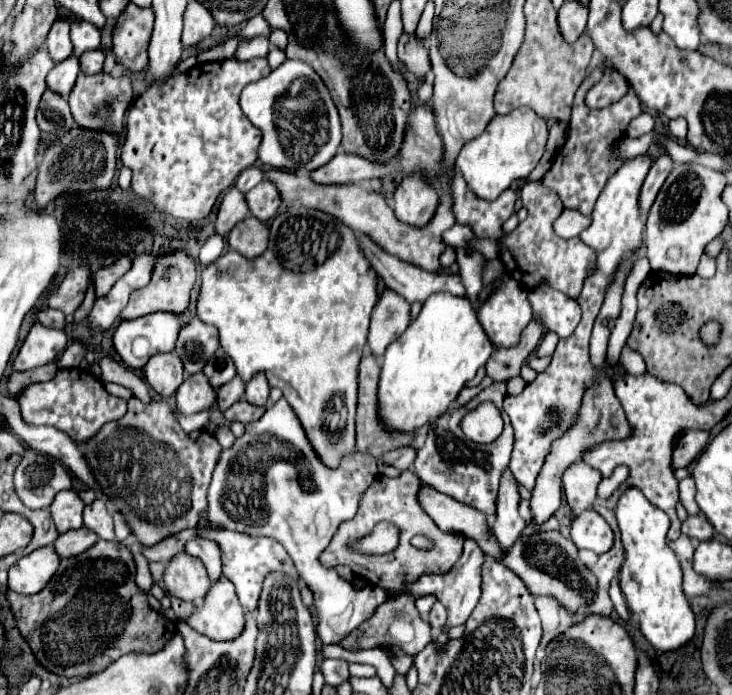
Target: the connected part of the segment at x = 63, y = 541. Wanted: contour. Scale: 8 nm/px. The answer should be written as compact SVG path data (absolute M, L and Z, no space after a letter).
M86 526L78 528L78 530L68 530L64 534L58 536L58 540L54 542L54 550L60 558L70 558L76 554L82 554L84 550L88 550L90 546L96 544L96 534L92 530L88 530Z

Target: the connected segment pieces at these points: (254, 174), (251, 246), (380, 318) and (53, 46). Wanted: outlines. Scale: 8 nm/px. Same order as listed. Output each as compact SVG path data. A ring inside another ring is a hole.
M250 166L250 168L246 168L244 172L240 172L240 176L236 178L236 188L240 190L240 192L248 192L248 190L252 190L256 184L260 184L264 180L264 172L260 170L260 168L256 168L256 166Z
M252 216L238 222L228 234L228 244L232 250L240 252L246 258L260 256L268 246L268 226Z
M384 288L380 302L374 306L368 348L376 360L384 358L388 344L392 344L410 324L410 304L400 294Z
M56 20L48 32L48 38L46 38L46 50L50 54L50 58L58 64L62 60L66 60L68 56L72 56L74 48L72 48L72 42L70 42L70 24L66 20Z

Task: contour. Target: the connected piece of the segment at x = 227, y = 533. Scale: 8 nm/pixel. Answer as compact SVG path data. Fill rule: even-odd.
M208 524L202 526L202 528L196 528L196 530L198 530L200 538L212 540L212 542L216 542L220 546L220 550L222 550L222 572L234 584L240 604L247 611L253 612L257 609L262 582L264 582L264 578L266 578L268 572L280 570L280 572L286 572L288 576L292 576L292 578L298 580L298 572L296 572L296 568L294 568L288 552L274 538L248 536L248 534L234 532L234 530L212 528Z

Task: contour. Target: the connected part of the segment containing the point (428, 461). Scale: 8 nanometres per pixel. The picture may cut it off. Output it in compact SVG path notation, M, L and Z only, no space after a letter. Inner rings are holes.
M494 382L492 386L484 388L474 400L470 400L466 406L460 406L456 410L448 410L446 414L436 418L430 424L424 448L418 450L418 456L416 456L416 462L414 462L414 474L424 484L430 484L434 490L444 492L444 494L456 498L458 502L468 504L468 506L472 506L472 508L488 514L488 516L496 514L498 480L500 480L500 474L502 474L504 466L508 464L508 458L510 458L510 452L512 452L512 438L514 438L514 430L510 426L510 418L502 410L504 396L506 396L506 384L504 382ZM482 400L496 402L496 406L500 408L502 418L504 418L502 434L492 444L486 444L486 446L470 442L468 438L464 438L464 434L460 430L460 418L468 410L478 406Z

